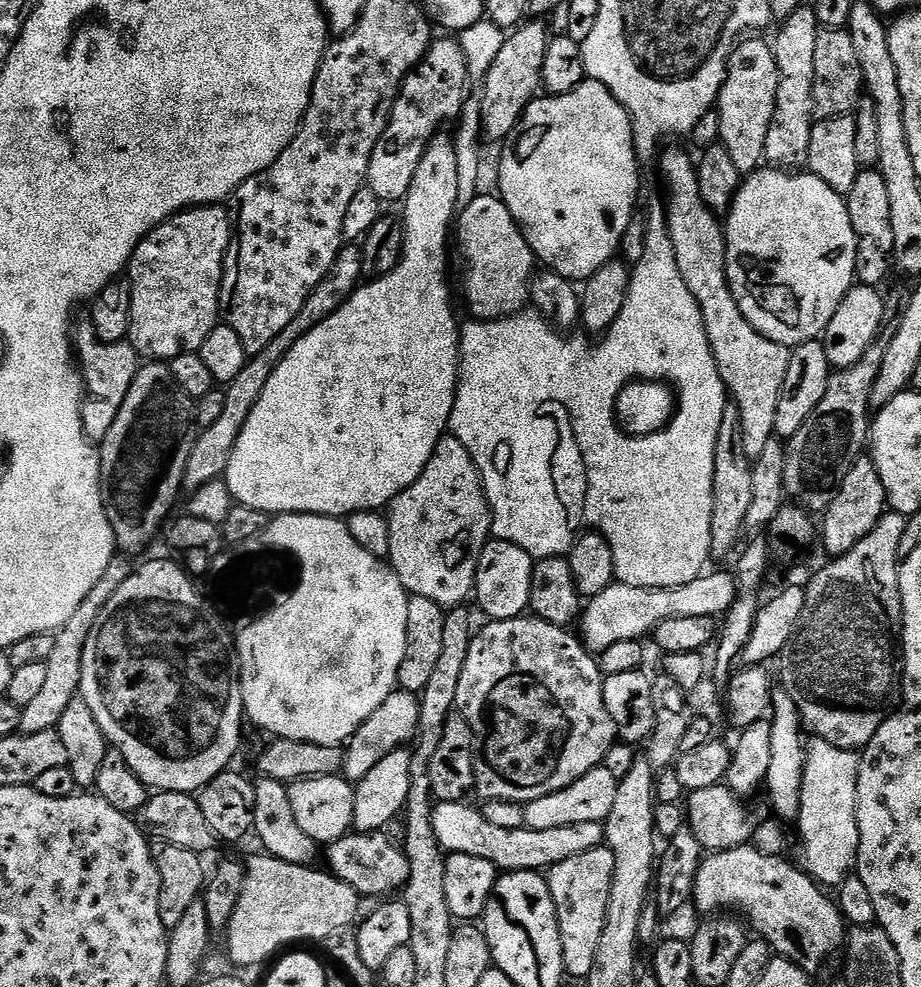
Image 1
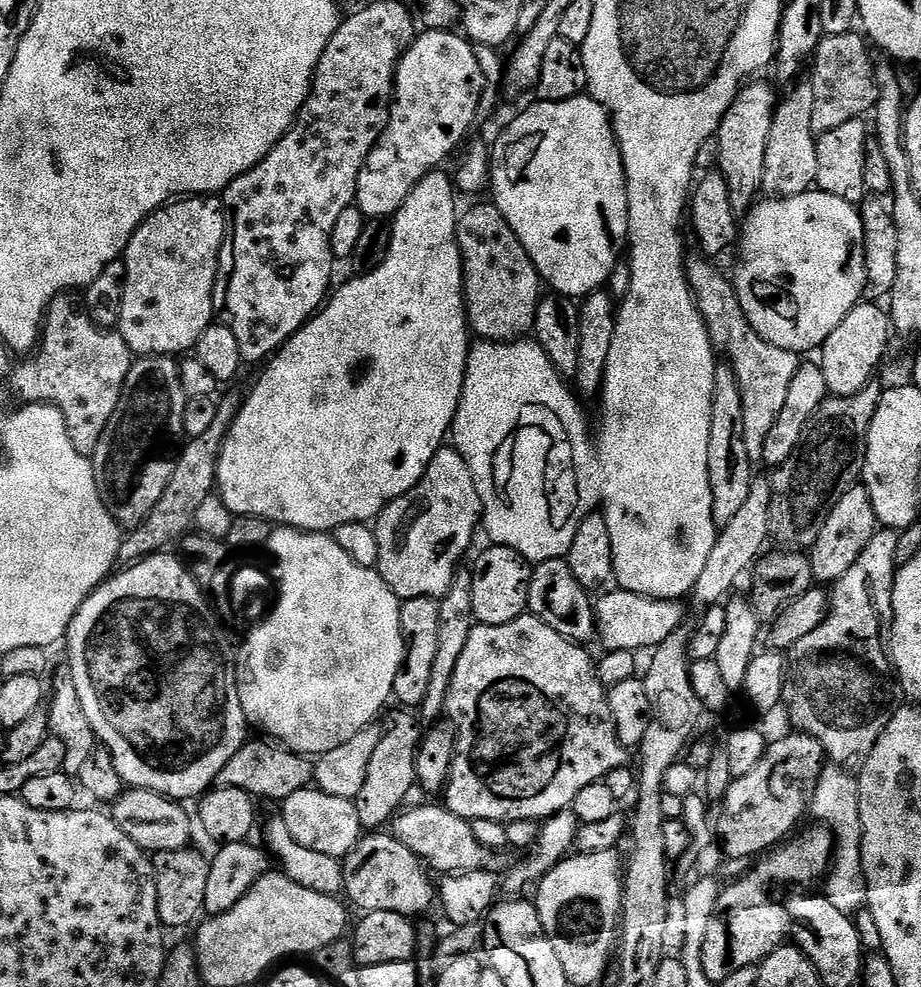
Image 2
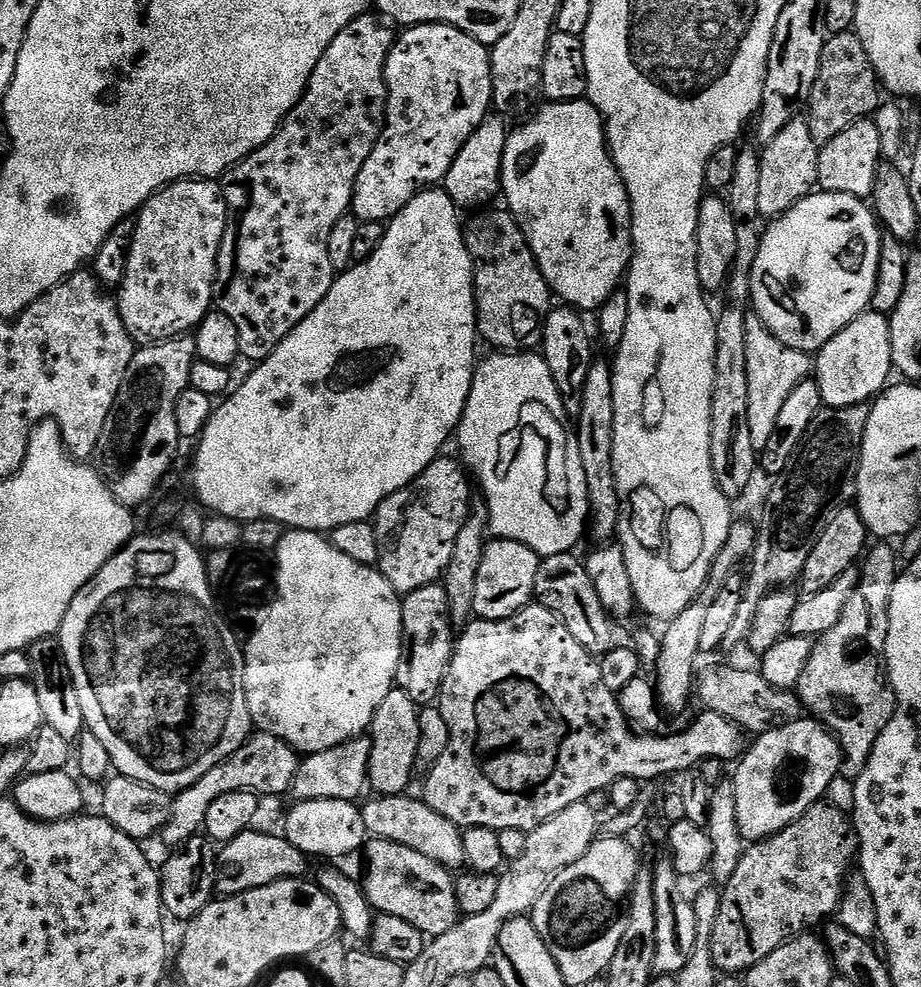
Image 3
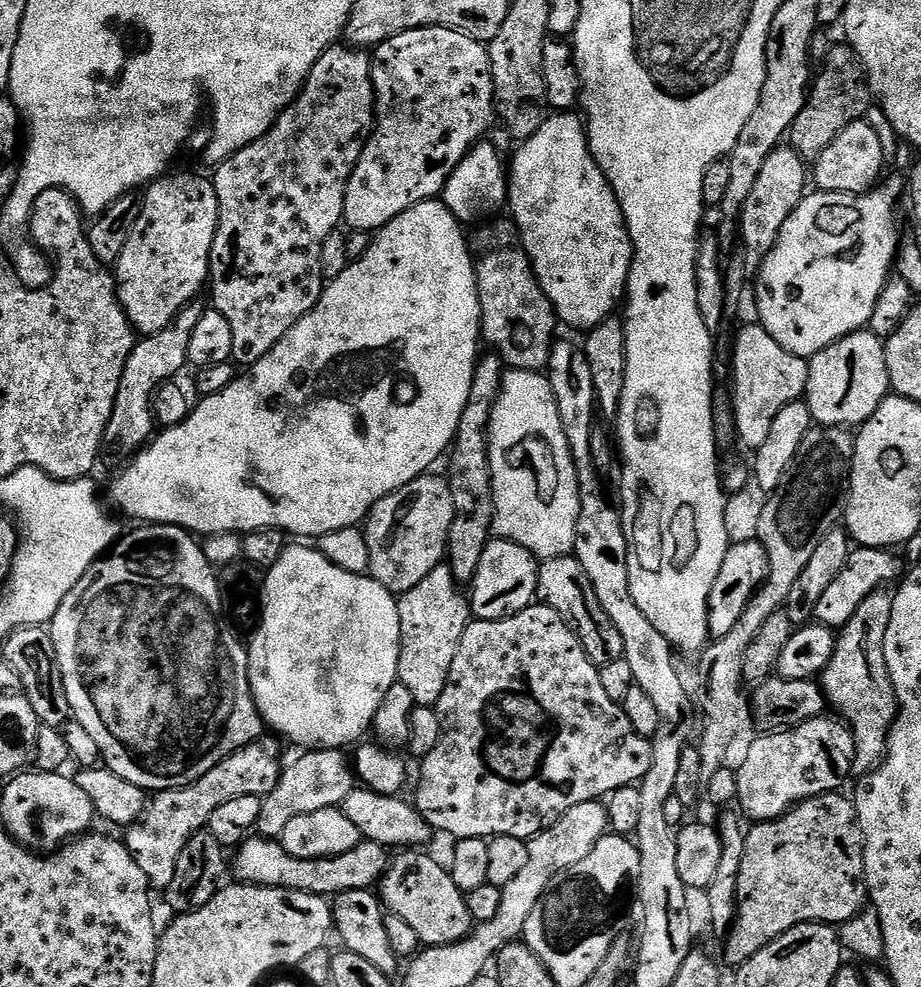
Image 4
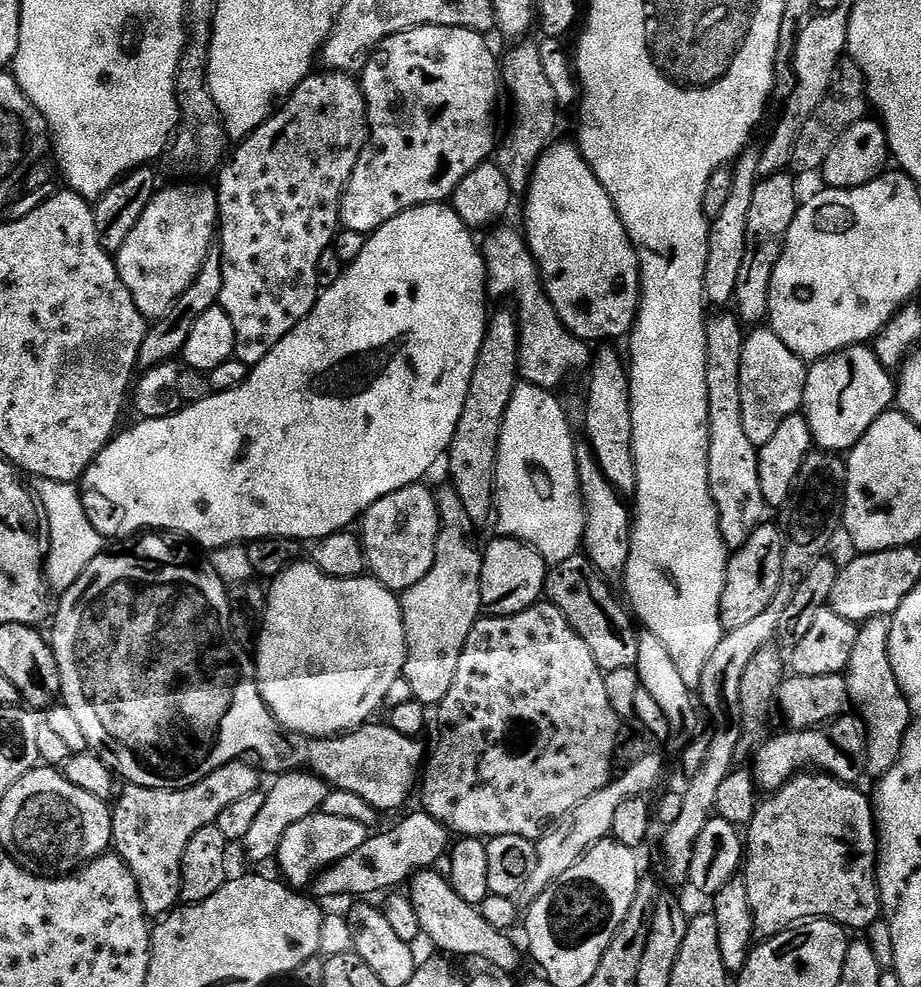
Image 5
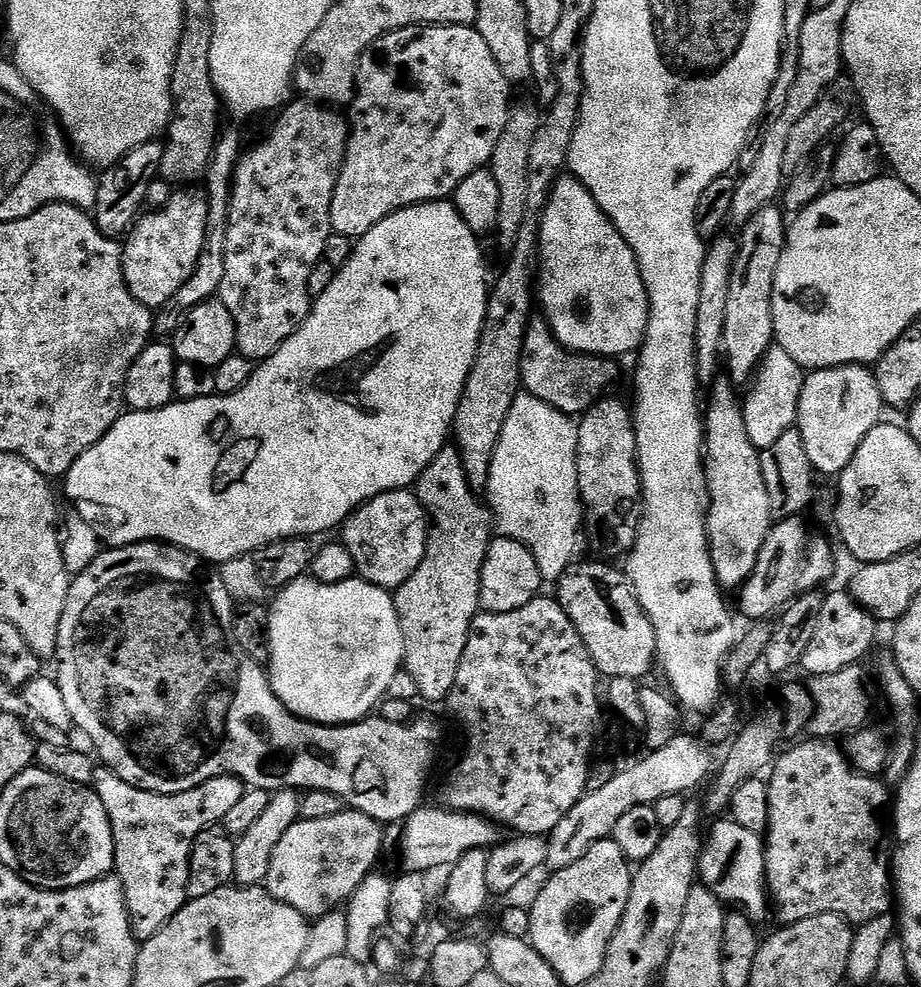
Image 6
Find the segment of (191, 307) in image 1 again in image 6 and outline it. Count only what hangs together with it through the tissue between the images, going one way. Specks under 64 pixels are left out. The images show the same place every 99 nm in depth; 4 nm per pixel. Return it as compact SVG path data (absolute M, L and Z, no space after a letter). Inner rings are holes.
M176 190L162 207L149 213L137 219L123 245L124 277L138 302L158 310L174 298L186 278L194 274L194 266L198 266L198 254L202 254L202 242L206 242L208 197L200 190Z

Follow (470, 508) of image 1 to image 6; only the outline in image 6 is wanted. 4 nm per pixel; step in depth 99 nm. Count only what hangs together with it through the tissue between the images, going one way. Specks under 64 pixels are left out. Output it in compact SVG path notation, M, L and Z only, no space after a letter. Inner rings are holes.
M399 488L393 492L383 492L372 500L366 501L360 508L356 509L342 525L342 542L346 550L350 550L350 558L354 558L354 566L359 579L368 580L374 586L395 590L418 570L422 558L426 554L428 545L428 512L422 506L420 499L416 497L415 491Z

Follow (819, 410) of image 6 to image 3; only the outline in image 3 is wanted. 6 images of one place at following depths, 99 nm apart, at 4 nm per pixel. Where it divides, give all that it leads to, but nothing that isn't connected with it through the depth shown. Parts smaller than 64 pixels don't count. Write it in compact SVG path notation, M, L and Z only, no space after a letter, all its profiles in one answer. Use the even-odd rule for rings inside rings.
M867 311L850 322L826 346L815 353L814 379L825 408L849 408L868 404L889 387L888 375L893 375L890 350L889 317L882 312Z

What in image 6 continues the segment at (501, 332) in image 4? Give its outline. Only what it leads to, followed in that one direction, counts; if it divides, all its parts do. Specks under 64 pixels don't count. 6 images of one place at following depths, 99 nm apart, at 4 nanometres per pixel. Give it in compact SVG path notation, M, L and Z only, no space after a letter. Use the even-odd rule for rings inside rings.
M534 318L529 322L526 338L522 342L520 382L527 395L546 402L546 406L554 406L554 410L563 412L569 418L579 418L611 393L608 391L620 376L620 368L616 364L619 363L603 356L569 352L558 342L547 320Z

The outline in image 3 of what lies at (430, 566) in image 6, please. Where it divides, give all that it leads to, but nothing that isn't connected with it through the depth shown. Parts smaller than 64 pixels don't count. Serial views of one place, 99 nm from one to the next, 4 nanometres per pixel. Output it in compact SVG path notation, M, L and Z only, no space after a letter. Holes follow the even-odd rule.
M443 583L427 584L403 597L402 630L404 651L400 654L395 687L401 688L417 706L435 705L452 661L454 647L454 627Z

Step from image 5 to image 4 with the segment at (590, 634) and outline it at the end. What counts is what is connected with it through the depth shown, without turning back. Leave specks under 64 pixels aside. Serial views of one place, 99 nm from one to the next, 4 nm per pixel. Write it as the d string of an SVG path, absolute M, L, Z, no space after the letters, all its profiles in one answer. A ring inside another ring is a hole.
M575 555L550 558L540 564L536 600L562 614L570 630L574 630L578 642L582 642L582 650L586 650L586 654L598 666L624 659L622 634L618 634L606 610L602 610L598 594L594 594L594 586L590 586L590 578L586 578L586 570L582 570L582 562L578 562Z

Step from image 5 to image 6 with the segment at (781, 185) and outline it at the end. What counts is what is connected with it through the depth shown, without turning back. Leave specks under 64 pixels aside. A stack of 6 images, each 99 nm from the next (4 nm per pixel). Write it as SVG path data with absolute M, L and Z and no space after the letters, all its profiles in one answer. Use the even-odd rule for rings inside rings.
M780 206L758 210L758 214L750 218L750 222L743 224L741 232L744 233L739 233L738 236L740 250L734 262L734 274L730 278L722 353L726 361L726 374L737 386L747 385L755 377L757 368L764 361L764 355L773 347L776 339L772 295L774 274L778 274L778 262L782 258L784 240L788 236L789 225L786 220L784 224L784 215L785 209Z

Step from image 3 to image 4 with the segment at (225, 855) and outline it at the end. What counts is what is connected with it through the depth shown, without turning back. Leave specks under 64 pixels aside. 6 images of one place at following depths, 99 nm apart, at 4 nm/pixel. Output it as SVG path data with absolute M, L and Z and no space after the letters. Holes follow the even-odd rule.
M249 838L234 852L237 881L257 888L285 888L325 898L335 898L350 890L375 889L389 867L389 849L365 839L361 839L354 850L346 850L346 854L326 858L294 858L294 854L286 851L276 838Z

